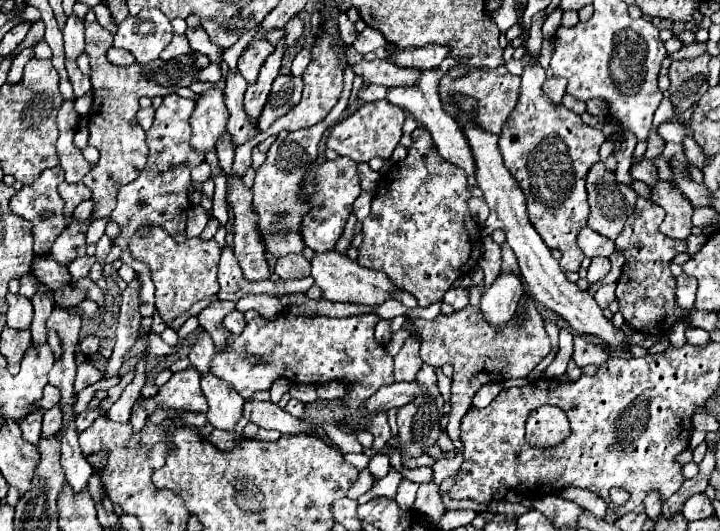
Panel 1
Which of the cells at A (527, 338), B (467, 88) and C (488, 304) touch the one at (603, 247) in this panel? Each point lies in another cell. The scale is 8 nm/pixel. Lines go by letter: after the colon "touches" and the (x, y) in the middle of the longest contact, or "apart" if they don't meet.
A: apart
B: apart
C: apart

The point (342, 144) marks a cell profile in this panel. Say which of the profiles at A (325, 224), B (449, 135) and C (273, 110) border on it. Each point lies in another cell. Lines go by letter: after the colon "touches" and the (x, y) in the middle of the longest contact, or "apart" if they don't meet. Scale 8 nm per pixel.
A: touches (348, 157)
B: touches (396, 105)
C: apart

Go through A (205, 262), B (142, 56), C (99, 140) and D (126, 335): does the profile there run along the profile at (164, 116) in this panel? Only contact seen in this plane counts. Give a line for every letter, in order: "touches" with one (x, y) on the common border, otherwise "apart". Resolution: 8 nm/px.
A: touches (146, 262)
B: apart
C: touches (135, 177)
D: touches (138, 295)

